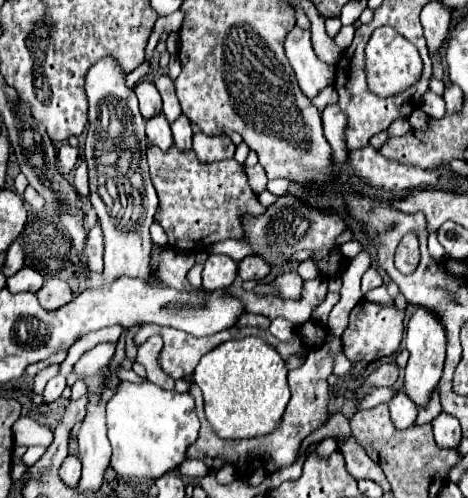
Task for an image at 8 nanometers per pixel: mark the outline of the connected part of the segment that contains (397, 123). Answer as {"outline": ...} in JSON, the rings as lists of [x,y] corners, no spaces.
{"outline":[[[398,119],[395,120],[387,129],[386,133],[389,137],[399,137],[403,134],[406,134],[409,130],[411,130],[411,126],[407,119]]]}

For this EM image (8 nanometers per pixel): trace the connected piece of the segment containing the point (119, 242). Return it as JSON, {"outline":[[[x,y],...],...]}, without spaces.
{"outline":[[[113,58],[99,60],[87,74],[87,98],[89,98],[89,130],[85,142],[85,162],[89,168],[89,200],[99,216],[105,236],[105,270],[103,280],[113,282],[119,276],[149,278],[149,252],[151,236],[149,226],[157,210],[157,192],[149,178],[149,166],[145,160],[145,120],[139,112],[135,92],[125,86],[125,74],[119,70]]]}

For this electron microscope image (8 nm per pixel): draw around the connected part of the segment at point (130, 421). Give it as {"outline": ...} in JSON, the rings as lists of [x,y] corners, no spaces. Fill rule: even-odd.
{"outline":[[[121,382],[117,394],[107,402],[107,428],[109,428],[109,442],[113,448],[109,466],[119,476],[157,480],[159,476],[177,470],[187,460],[187,448],[199,436],[199,418],[195,414],[195,400],[189,392],[179,394],[175,390],[163,390],[151,382],[141,384]]]}

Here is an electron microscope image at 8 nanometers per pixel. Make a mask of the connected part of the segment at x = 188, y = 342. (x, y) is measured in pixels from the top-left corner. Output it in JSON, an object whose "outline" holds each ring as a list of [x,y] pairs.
{"outline":[[[145,324],[139,328],[139,332],[135,334],[135,344],[139,346],[141,342],[145,342],[151,334],[161,334],[165,340],[165,350],[161,356],[161,366],[165,370],[165,374],[169,374],[171,378],[179,380],[179,378],[189,378],[195,370],[195,366],[199,364],[201,356],[207,354],[209,350],[213,350],[219,342],[231,340],[235,330],[223,330],[219,334],[213,336],[205,336],[205,338],[195,338],[187,332],[175,330],[175,328],[167,328],[167,326],[155,326],[155,324]]]}

